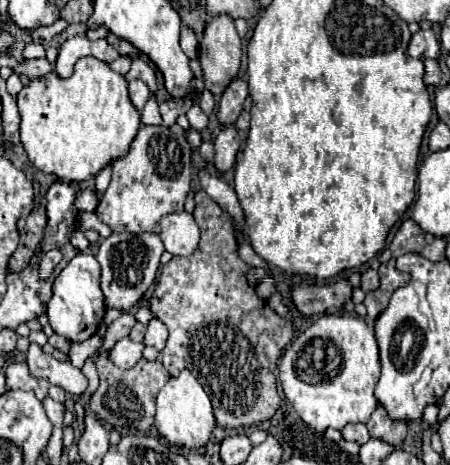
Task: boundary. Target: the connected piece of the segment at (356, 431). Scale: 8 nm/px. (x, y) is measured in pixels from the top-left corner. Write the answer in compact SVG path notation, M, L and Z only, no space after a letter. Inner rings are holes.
M346 424L342 428L342 436L346 440L354 440L358 444L366 444L370 440L368 436L368 430L366 430L366 424Z

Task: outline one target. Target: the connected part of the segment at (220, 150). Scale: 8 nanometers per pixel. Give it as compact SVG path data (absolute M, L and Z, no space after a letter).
M222 126L216 140L214 140L214 150L216 150L214 164L220 172L226 172L234 166L238 148L240 148L240 138L238 138L236 128L234 126Z

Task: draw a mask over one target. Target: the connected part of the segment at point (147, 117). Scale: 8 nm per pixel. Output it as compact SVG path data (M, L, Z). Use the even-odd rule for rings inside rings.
M154 96L146 102L144 110L142 110L142 124L146 126L164 126L162 122L162 116L160 116L160 110L158 110L158 102L154 100Z

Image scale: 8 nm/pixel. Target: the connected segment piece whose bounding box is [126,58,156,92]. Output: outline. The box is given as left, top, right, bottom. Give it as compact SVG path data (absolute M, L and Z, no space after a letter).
M136 58L136 60L132 62L130 72L126 74L126 80L136 80L136 78L144 80L144 82L148 84L148 88L150 88L152 92L156 92L156 76L154 76L154 70L152 70L144 60L140 60L140 58Z

